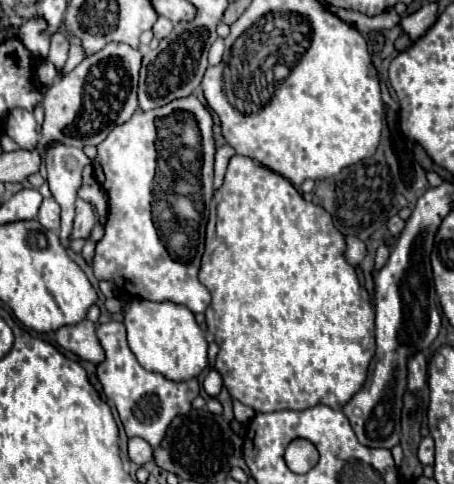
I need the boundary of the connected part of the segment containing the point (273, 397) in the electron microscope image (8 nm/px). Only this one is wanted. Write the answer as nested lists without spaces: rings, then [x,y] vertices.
[[[233,155],[229,159],[225,181],[219,191],[215,191],[213,203],[211,203],[211,225],[207,229],[207,241],[205,241],[205,253],[201,261],[199,279],[209,289],[213,301],[205,311],[205,321],[209,331],[215,335],[215,341],[219,345],[219,355],[215,361],[215,369],[223,379],[223,385],[229,389],[233,399],[239,399],[241,403],[253,407],[255,411],[281,411],[281,409],[295,409],[303,411],[315,405],[327,405],[333,409],[343,409],[343,405],[363,387],[367,379],[369,363],[375,355],[375,323],[373,323],[373,307],[369,303],[369,295],[365,297],[365,291],[359,285],[355,269],[347,263],[343,257],[345,251],[345,239],[335,229],[331,215],[309,201],[301,197],[301,193],[285,179],[283,175],[277,175],[275,171],[269,171],[267,167],[259,165],[257,161]]]

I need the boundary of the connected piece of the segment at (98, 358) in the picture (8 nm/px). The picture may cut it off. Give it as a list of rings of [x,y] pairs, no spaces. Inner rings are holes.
[[[83,319],[81,323],[71,327],[61,327],[57,331],[57,343],[65,351],[71,351],[77,357],[81,357],[83,361],[91,361],[99,365],[105,359],[103,347],[95,333],[95,323],[91,323],[89,319]]]

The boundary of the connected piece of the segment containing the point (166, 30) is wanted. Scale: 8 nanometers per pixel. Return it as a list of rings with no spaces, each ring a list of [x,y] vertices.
[[[159,17],[159,19],[157,19],[157,23],[153,25],[153,33],[155,33],[155,37],[157,37],[157,39],[167,37],[171,31],[173,31],[173,23],[171,23],[169,19],[165,19],[165,17]]]

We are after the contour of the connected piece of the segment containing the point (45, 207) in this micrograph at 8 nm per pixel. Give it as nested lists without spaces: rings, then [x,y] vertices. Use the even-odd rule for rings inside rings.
[[[53,197],[43,199],[41,209],[39,209],[39,223],[41,223],[43,227],[47,227],[47,229],[59,231],[59,225],[61,225],[61,221],[59,221],[59,211],[61,211],[61,207],[59,207],[59,203],[57,203]]]

